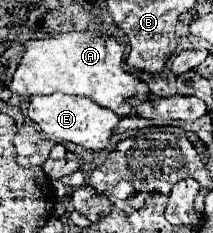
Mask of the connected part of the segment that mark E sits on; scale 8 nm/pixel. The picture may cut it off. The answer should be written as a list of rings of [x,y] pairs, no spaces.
[[[49,94],[49,96],[33,96],[27,116],[45,132],[59,142],[73,142],[87,150],[105,150],[109,146],[111,134],[119,116],[111,110],[97,106],[93,100],[85,96],[67,96],[67,94]]]

